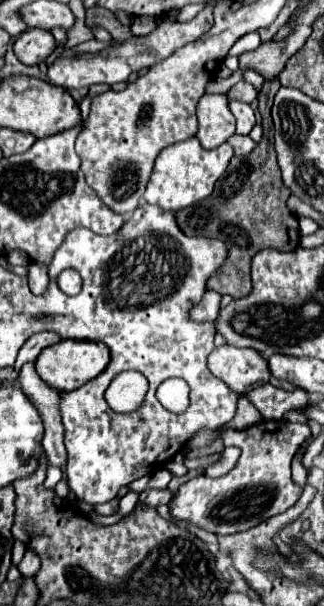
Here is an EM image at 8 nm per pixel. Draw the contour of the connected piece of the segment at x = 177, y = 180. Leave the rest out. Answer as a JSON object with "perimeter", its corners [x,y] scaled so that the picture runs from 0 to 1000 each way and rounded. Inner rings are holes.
{"perimeter":[[[605,226],[556,233],[543,239],[519,239],[481,262],[475,285],[463,292],[463,302],[451,305],[444,328],[463,338],[488,338],[506,348],[556,348],[568,342],[617,335],[660,315],[660,305],[673,292],[698,282],[716,256],[722,246],[704,236],[642,249],[617,239]]]}

